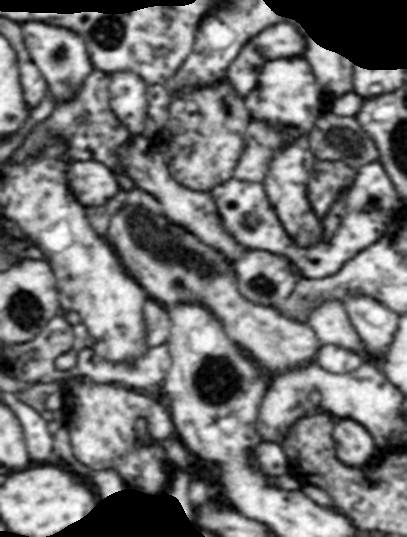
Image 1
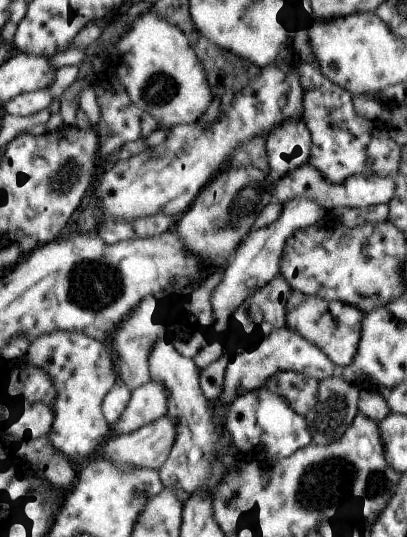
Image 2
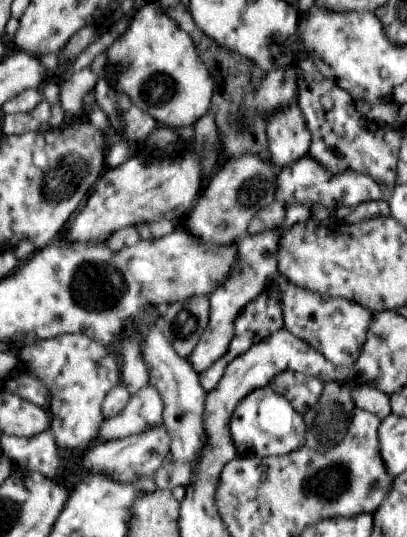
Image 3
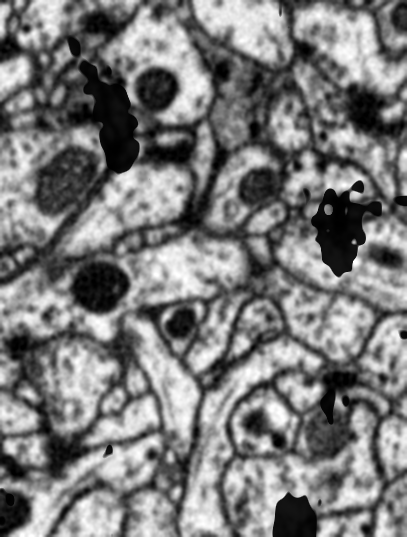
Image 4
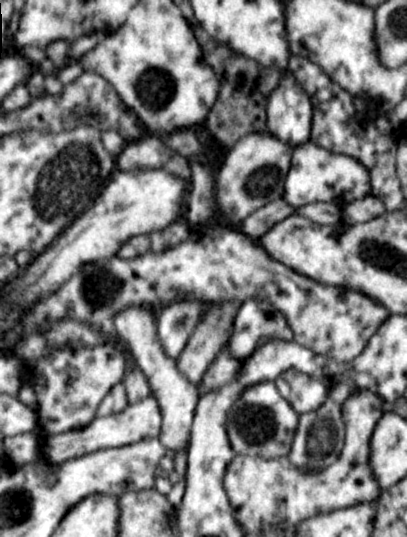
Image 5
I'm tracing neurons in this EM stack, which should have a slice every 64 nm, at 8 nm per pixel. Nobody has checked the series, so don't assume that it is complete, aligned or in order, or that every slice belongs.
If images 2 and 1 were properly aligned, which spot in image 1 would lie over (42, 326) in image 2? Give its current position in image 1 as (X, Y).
(258, 431)

